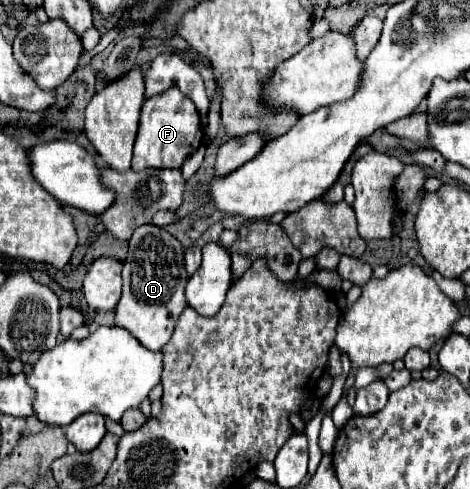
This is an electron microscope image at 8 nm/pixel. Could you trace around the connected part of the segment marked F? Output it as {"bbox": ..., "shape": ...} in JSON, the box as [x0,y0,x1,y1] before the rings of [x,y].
{"bbox":[132,88,204,172],"shape":[[[178,88],[166,90],[164,94],[156,94],[148,98],[142,106],[132,170],[142,172],[146,168],[180,168],[182,162],[200,148],[202,138],[204,132],[200,116],[194,102],[188,96],[184,96]]]}

